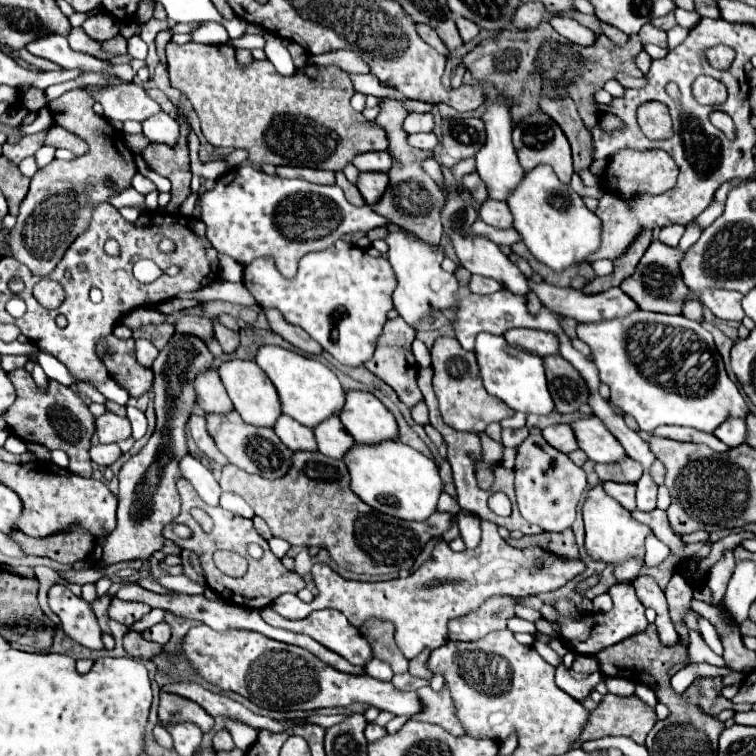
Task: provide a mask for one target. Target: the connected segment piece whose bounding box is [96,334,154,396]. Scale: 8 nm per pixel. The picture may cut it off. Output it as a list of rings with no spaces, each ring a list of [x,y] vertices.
[[[112,334],[108,338],[100,338],[96,350],[104,358],[108,374],[120,382],[130,392],[130,396],[142,396],[150,390],[154,372],[136,362],[134,338],[120,340]]]

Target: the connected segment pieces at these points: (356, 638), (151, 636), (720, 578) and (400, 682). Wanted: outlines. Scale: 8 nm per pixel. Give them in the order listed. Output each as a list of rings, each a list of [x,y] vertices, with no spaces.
[[[270,606],[268,608],[262,608],[260,610],[260,616],[266,624],[274,626],[274,628],[284,628],[284,630],[290,630],[290,632],[298,632],[298,634],[306,634],[310,638],[314,638],[316,642],[320,642],[322,646],[326,646],[328,650],[340,654],[342,658],[346,658],[348,662],[352,664],[358,664],[358,666],[364,666],[364,662],[368,658],[372,658],[372,650],[370,650],[370,644],[362,638],[362,634],[346,620],[346,616],[338,610],[316,610],[312,612],[308,618],[304,620],[288,620],[280,614],[276,614]]]
[[[160,622],[160,624],[152,626],[152,628],[148,628],[148,630],[144,632],[144,640],[156,642],[156,644],[164,646],[164,644],[170,640],[170,626],[168,626],[166,622]]]
[[[726,550],[724,556],[718,560],[718,564],[714,564],[708,572],[708,582],[706,586],[710,588],[712,592],[712,598],[710,598],[710,604],[718,604],[720,598],[724,598],[726,594],[726,586],[728,586],[728,580],[732,576],[732,570],[734,570],[734,550]]]
[[[404,672],[404,674],[396,674],[393,676],[391,682],[398,690],[418,690],[426,684],[430,684],[430,680],[424,680],[424,678],[416,678],[412,676],[410,672]]]

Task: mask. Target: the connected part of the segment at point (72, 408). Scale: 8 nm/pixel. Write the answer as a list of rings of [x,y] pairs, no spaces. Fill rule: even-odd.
[[[24,368],[12,370],[8,374],[10,382],[16,388],[16,402],[4,412],[4,422],[12,428],[12,434],[24,442],[42,444],[50,450],[64,450],[70,456],[70,472],[78,476],[92,476],[92,462],[88,456],[90,440],[94,436],[96,418],[90,414],[88,404],[68,386],[48,380],[48,388],[40,390],[32,378],[32,374]]]

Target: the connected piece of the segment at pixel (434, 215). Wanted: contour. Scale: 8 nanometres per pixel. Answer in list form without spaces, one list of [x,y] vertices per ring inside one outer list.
[[[382,98],[380,114],[378,114],[376,122],[388,132],[388,140],[390,140],[388,154],[392,156],[392,160],[396,160],[396,166],[390,170],[390,184],[388,184],[386,192],[370,208],[376,210],[376,214],[388,218],[388,222],[418,234],[418,238],[422,238],[424,242],[438,244],[440,236],[442,236],[440,208],[444,208],[444,194],[440,192],[438,184],[420,166],[420,162],[426,156],[432,156],[432,152],[416,150],[416,148],[408,146],[408,142],[406,142],[406,132],[402,130],[402,122],[404,122],[406,116],[408,116],[408,112],[406,112],[402,102],[390,100],[390,98]]]

